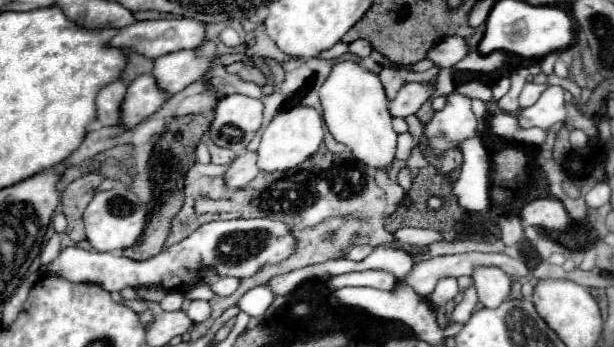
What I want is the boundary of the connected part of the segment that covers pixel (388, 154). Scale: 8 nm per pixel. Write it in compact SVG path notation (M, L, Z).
M339 62L321 86L319 96L323 106L323 120L331 136L337 142L345 144L353 152L353 156L365 166L389 172L395 160L397 134L391 128L391 114L387 110L389 100L385 98L385 90L379 82L379 76L363 70L355 62Z

